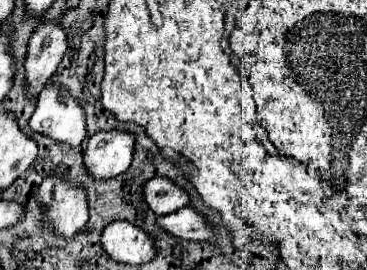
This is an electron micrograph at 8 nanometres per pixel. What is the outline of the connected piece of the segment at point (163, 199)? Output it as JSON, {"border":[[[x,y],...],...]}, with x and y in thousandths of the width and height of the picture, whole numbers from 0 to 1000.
{"border":[[[411,659],[395,681],[395,741],[422,793],[471,793],[520,756],[515,719],[460,659]]]}

